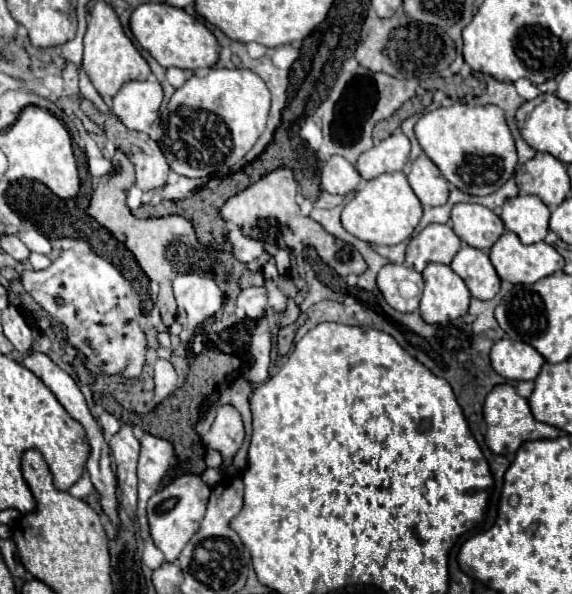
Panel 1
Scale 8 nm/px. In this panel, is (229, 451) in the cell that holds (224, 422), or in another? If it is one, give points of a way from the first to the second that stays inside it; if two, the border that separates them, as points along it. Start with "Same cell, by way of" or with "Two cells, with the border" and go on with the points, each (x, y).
Same cell, by way of (225, 441)

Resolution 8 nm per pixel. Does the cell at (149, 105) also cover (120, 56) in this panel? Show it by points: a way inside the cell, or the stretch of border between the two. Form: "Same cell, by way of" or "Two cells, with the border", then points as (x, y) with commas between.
Two cells, with the border (110, 100), (119, 92), (119, 89), (121, 89), (121, 87), (125, 83), (128, 83), (132, 80), (146, 81), (147, 79)

